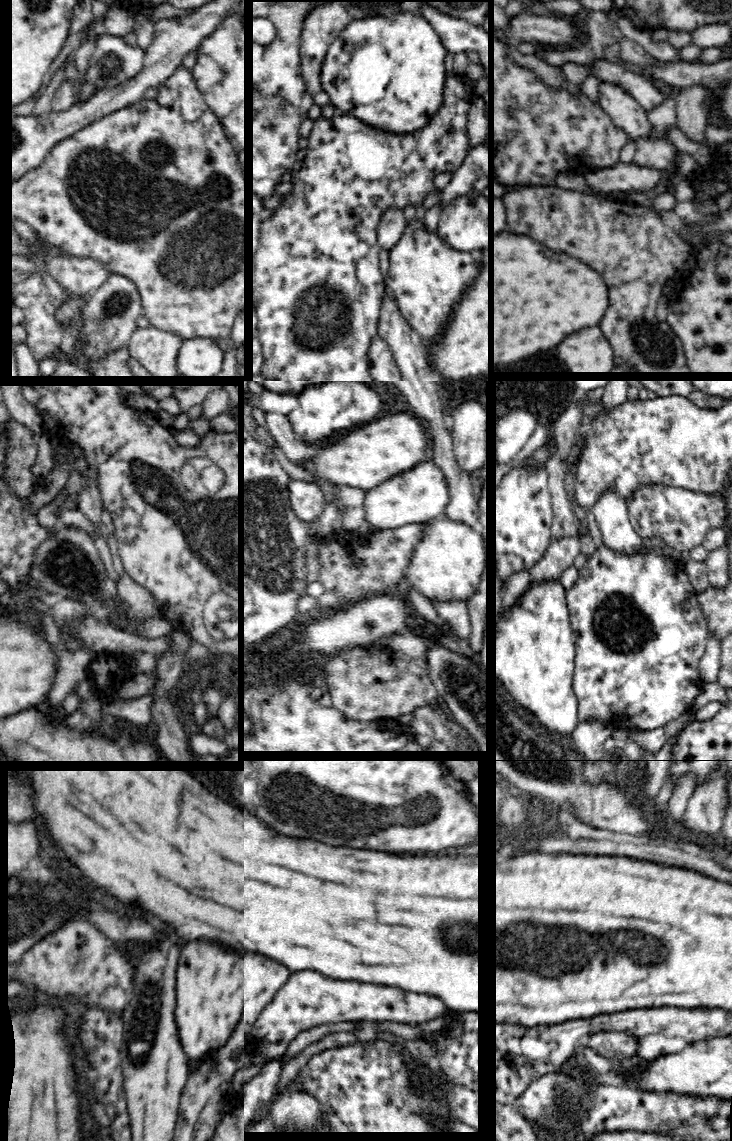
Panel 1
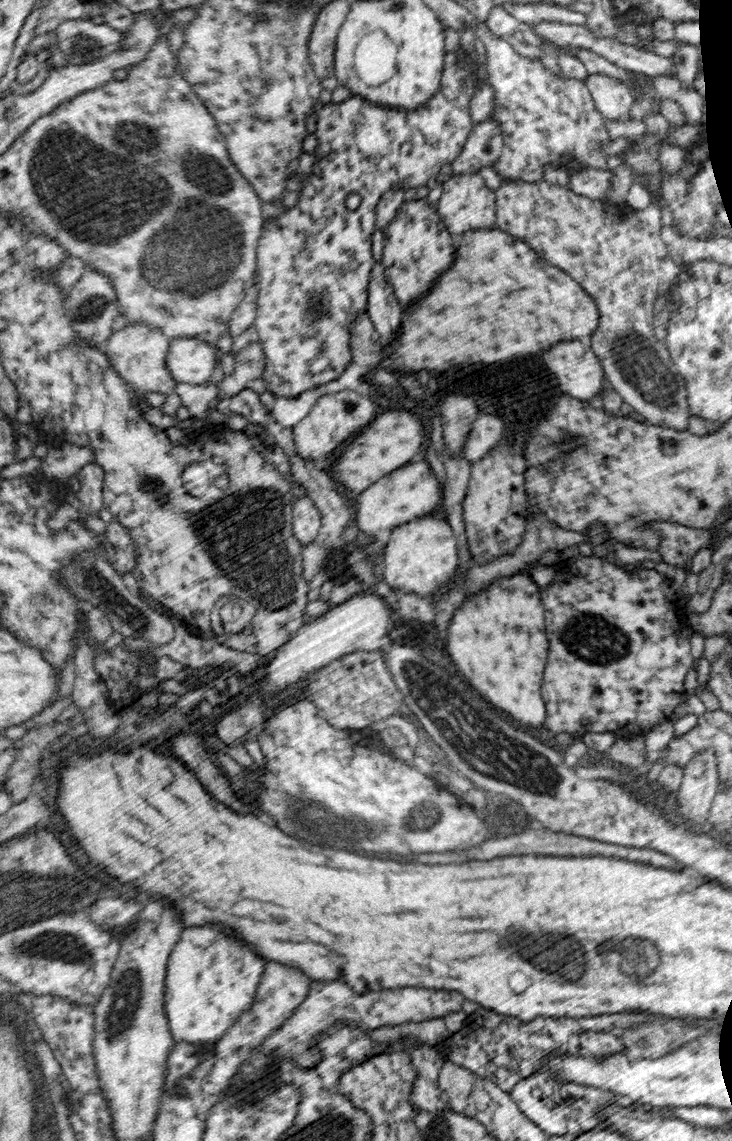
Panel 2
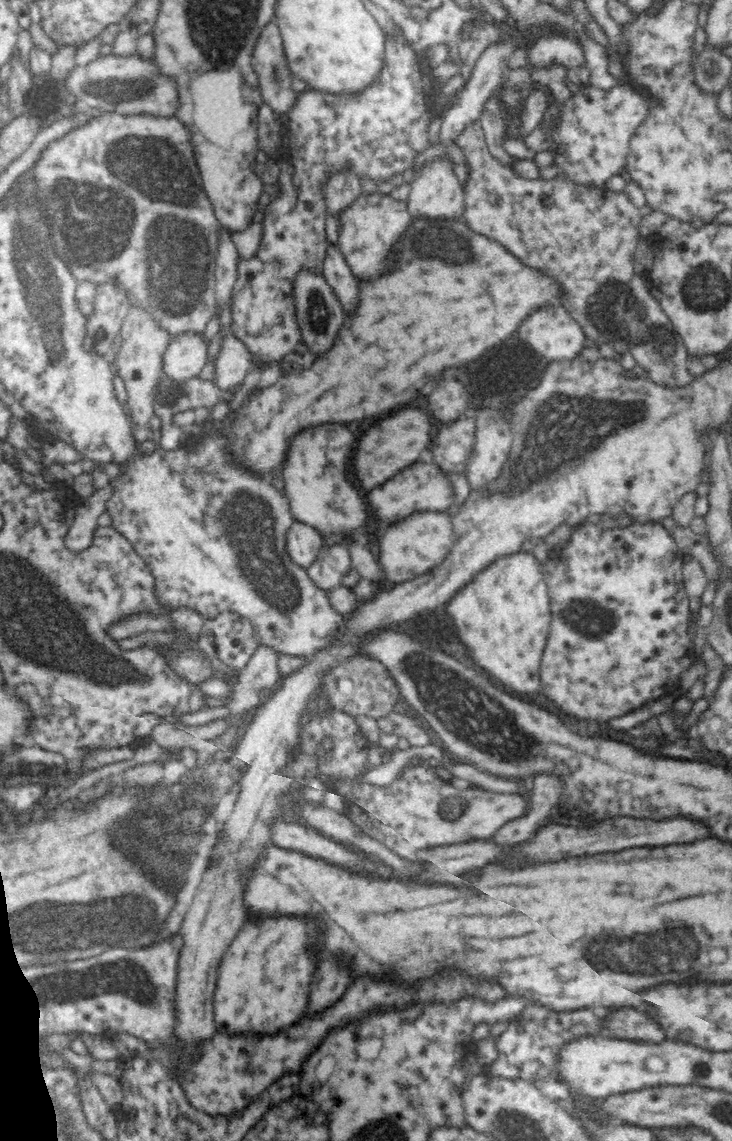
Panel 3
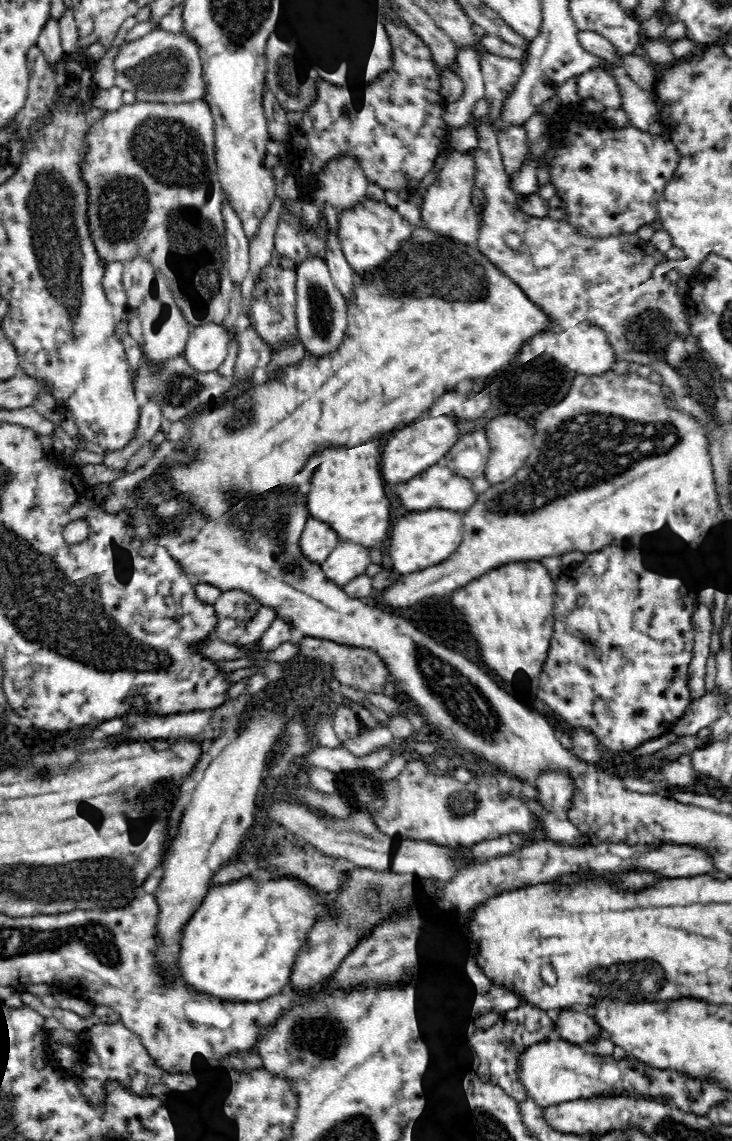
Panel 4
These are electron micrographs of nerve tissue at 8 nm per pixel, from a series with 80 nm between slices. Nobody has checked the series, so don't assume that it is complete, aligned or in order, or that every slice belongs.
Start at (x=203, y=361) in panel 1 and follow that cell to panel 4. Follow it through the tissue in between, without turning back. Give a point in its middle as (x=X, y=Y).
(x=207, y=347)

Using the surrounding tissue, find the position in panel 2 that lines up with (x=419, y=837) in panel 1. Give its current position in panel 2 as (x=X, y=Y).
(x=419, y=843)

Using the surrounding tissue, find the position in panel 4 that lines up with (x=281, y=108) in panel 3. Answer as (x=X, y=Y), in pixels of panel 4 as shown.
(x=288, y=100)

